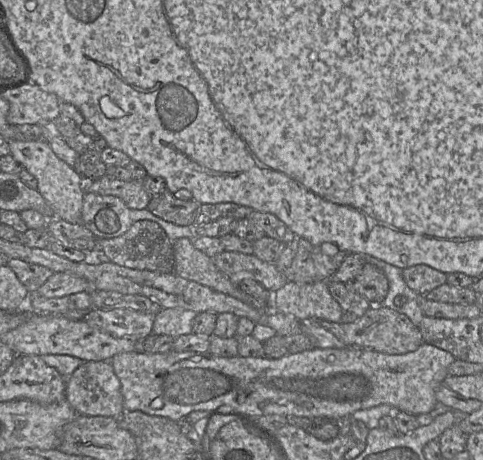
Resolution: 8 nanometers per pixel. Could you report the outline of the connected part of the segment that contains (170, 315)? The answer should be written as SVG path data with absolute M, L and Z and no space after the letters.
M162 308L155 316L152 334L169 335L173 338L190 334L193 332L192 322L196 315L192 310Z

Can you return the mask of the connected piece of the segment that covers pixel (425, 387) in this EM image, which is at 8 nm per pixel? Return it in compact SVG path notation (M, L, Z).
M423 342L415 351L398 355L355 347L313 347L298 353L287 353L277 359L264 356L227 358L210 353L174 350L148 354L135 350L113 356L110 363L121 383L125 412L141 411L151 416L177 421L193 411L209 413L220 410L234 412L251 420L272 414L339 420L359 410L382 404L390 405L394 411L403 411L424 419L436 407L436 392L444 384L449 375L448 367L454 361L451 353Z

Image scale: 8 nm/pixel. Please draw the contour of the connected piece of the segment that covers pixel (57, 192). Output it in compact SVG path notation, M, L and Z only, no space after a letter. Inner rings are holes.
M44 139L8 140L10 154L37 180L37 190L49 205L55 218L69 223L81 223L85 182L82 177L53 152Z

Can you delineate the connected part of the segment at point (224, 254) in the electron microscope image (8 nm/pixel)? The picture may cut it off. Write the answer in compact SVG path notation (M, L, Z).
M222 251L213 260L234 284L251 278L270 292L276 292L288 282L285 274L277 268L275 263L263 261L254 254Z

